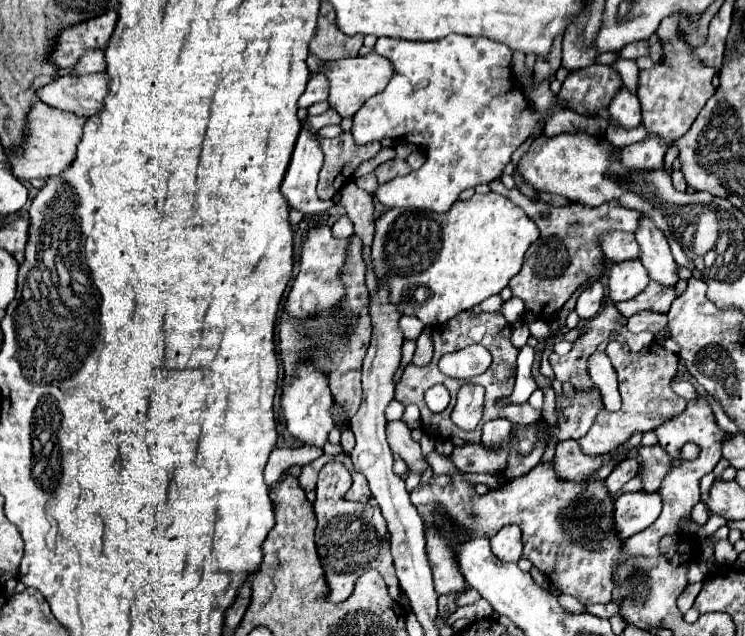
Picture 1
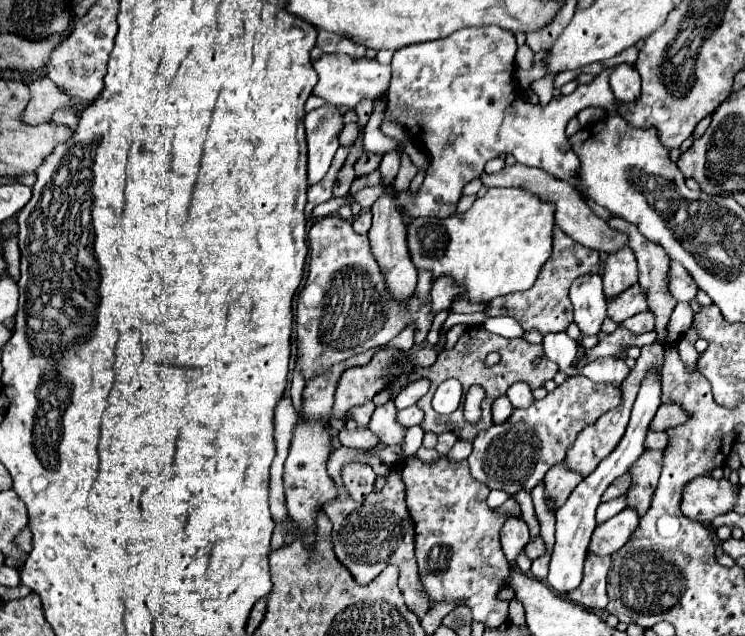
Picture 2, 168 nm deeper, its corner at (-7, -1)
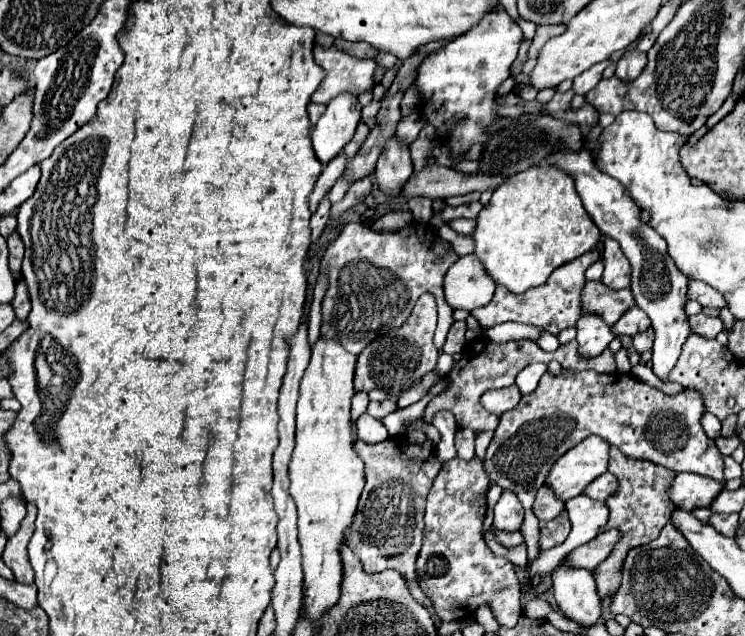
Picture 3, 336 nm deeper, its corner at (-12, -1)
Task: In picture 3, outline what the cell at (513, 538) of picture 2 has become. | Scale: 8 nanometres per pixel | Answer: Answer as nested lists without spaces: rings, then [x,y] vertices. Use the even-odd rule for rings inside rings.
[[[504,491],[494,507],[494,527],[506,533],[520,531],[524,521],[524,509],[514,493]]]

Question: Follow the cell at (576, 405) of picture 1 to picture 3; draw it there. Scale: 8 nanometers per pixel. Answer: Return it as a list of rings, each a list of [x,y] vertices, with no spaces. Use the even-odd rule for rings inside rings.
[[[562,371],[556,377],[544,373],[538,387],[528,397],[522,397],[514,409],[506,411],[500,417],[494,437],[486,449],[484,471],[492,483],[500,485],[506,491],[516,493],[524,511],[528,513],[528,501],[530,505],[534,505],[536,491],[546,483],[548,471],[558,461],[558,457],[562,457],[566,451],[576,447],[584,437],[600,435],[610,445],[618,447],[622,453],[626,453],[632,459],[652,461],[676,473],[690,471],[724,481],[724,461],[718,447],[714,445],[714,439],[708,439],[700,425],[702,413],[704,413],[704,405],[698,393],[680,391],[676,397],[670,397],[660,389],[646,385],[628,373],[616,371],[610,375],[600,375],[594,371],[580,371],[580,373]]]

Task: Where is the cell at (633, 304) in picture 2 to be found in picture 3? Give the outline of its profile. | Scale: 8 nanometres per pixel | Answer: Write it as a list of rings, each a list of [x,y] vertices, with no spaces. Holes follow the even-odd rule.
[[[588,281],[582,289],[582,313],[600,313],[608,325],[614,325],[634,305],[636,301],[632,289],[612,291],[600,281]]]

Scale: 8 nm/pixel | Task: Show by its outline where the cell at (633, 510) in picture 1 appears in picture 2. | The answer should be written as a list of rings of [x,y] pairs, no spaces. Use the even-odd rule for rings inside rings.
[[[623,509],[609,521],[595,527],[587,551],[595,553],[595,555],[615,553],[617,549],[621,549],[623,543],[629,541],[629,537],[637,529],[637,525],[639,525],[639,517],[637,517],[635,509]]]

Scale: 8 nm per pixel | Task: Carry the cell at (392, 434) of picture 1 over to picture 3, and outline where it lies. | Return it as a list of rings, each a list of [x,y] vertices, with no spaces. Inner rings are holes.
[[[394,399],[370,401],[370,405],[368,405],[368,413],[370,413],[374,419],[378,419],[378,421],[382,421],[388,413],[392,413],[392,411],[396,411],[396,409],[398,409],[398,405],[396,405]]]

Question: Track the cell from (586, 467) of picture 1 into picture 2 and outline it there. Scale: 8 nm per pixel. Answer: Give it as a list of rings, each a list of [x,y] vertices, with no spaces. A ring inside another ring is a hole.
[[[559,463],[547,471],[543,483],[545,483],[545,499],[551,501],[557,509],[559,505],[563,505],[563,501],[567,501],[571,491],[581,483],[581,475],[569,471],[563,463]]]

